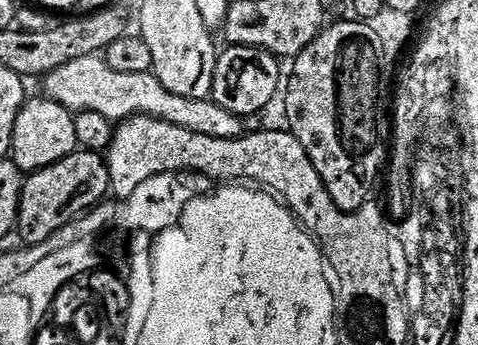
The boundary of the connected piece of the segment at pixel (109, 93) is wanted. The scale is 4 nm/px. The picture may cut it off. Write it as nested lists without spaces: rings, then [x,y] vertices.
[[[99,54],[78,57],[78,61],[70,61],[54,69],[43,76],[42,83],[43,94],[47,98],[73,113],[102,113],[102,117],[113,121],[123,121],[134,115],[149,115],[170,125],[190,129],[190,133],[202,133],[202,137],[241,139],[246,134],[245,120],[230,113],[230,109],[222,109],[222,105],[215,103],[211,97],[178,97],[178,93],[166,90],[155,75],[149,72],[118,73]]]

